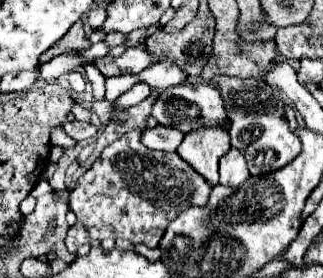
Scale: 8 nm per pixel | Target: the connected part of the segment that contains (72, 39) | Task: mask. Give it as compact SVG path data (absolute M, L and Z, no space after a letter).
M78 21L60 41L56 41L56 45L52 49L48 49L48 53L44 53L44 57L40 57L40 63L46 63L46 61L54 59L56 55L62 55L62 53L68 53L68 51L74 51L74 49L88 49L90 45L92 43L86 37L84 23Z

